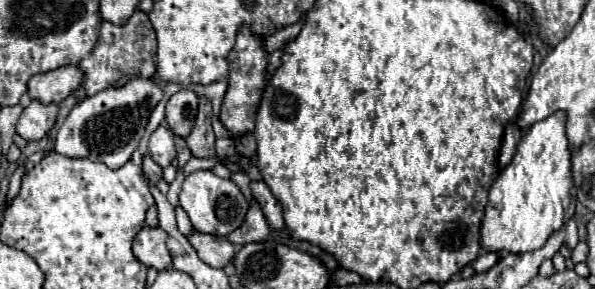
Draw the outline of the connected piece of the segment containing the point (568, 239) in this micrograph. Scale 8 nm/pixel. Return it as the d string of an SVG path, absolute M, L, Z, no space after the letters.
M571 219L569 223L567 223L567 227L565 227L565 245L569 247L569 249L575 249L575 245L577 245L577 225L575 225L575 221Z

